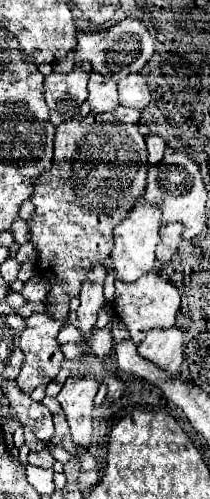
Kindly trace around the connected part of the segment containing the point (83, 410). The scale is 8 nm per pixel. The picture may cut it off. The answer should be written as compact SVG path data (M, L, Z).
M68 377L62 391L58 393L58 401L68 419L72 439L76 445L88 449L92 439L92 405L98 385L92 377Z

